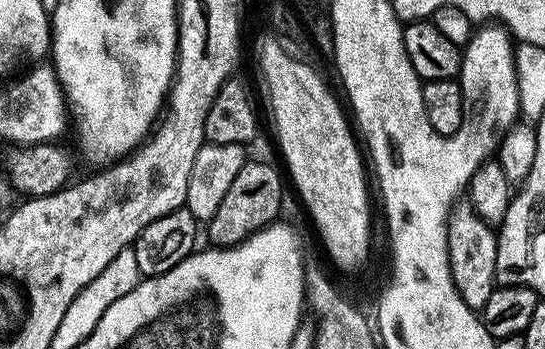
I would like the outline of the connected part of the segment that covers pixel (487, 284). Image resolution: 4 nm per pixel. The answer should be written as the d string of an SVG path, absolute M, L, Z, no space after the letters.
M453 206L452 215L448 218L448 256L450 257L450 273L454 277L454 285L473 311L483 312L486 301L490 301L490 293L497 286L496 282L496 241L497 232L489 224L477 217L471 206Z

